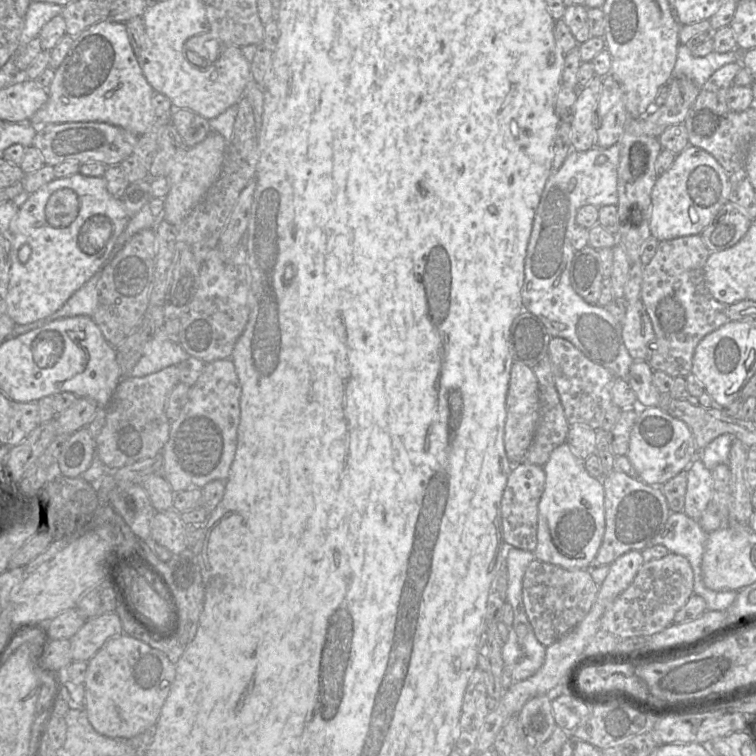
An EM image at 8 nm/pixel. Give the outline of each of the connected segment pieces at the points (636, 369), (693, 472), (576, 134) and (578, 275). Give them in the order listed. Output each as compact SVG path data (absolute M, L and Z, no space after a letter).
M635 360L627 375L627 381L636 394L640 407L658 406L659 391L653 383L654 370L646 361Z
M695 458L683 471L687 472L687 488L683 512L699 521L712 499L713 478L700 458Z
M597 76L578 89L574 112L570 120L571 143L575 151L587 151L596 146L597 106L602 90L602 78Z
M588 245L575 251L570 265L574 291L588 304L598 304L602 280L598 250Z

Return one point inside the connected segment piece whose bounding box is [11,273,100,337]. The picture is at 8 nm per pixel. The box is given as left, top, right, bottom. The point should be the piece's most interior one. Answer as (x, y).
(84, 301)

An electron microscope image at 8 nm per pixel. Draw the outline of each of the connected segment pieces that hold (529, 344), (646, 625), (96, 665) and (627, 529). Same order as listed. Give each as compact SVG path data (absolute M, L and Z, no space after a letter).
M522 310L510 327L513 362L534 367L549 355L551 338L552 336L538 317L527 310Z
M669 553L661 559L644 562L631 585L606 608L600 619L600 630L619 638L661 632L673 623L675 614L694 594L693 587L693 570L684 556Z
M122 633L110 638L88 660L84 681L85 711L100 734L129 740L152 731L176 676L176 666L162 651Z
M613 470L603 478L605 532L601 546L591 563L591 568L611 565L623 554L635 550L642 551L663 529L671 513L667 499L662 492L664 484L648 485L637 477L620 470Z

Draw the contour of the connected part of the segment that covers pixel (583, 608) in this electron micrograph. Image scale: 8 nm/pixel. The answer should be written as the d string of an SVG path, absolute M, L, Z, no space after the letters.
M534 559L527 567L522 582L523 604L537 640L545 647L552 645L590 612L599 592L590 568L567 570Z

